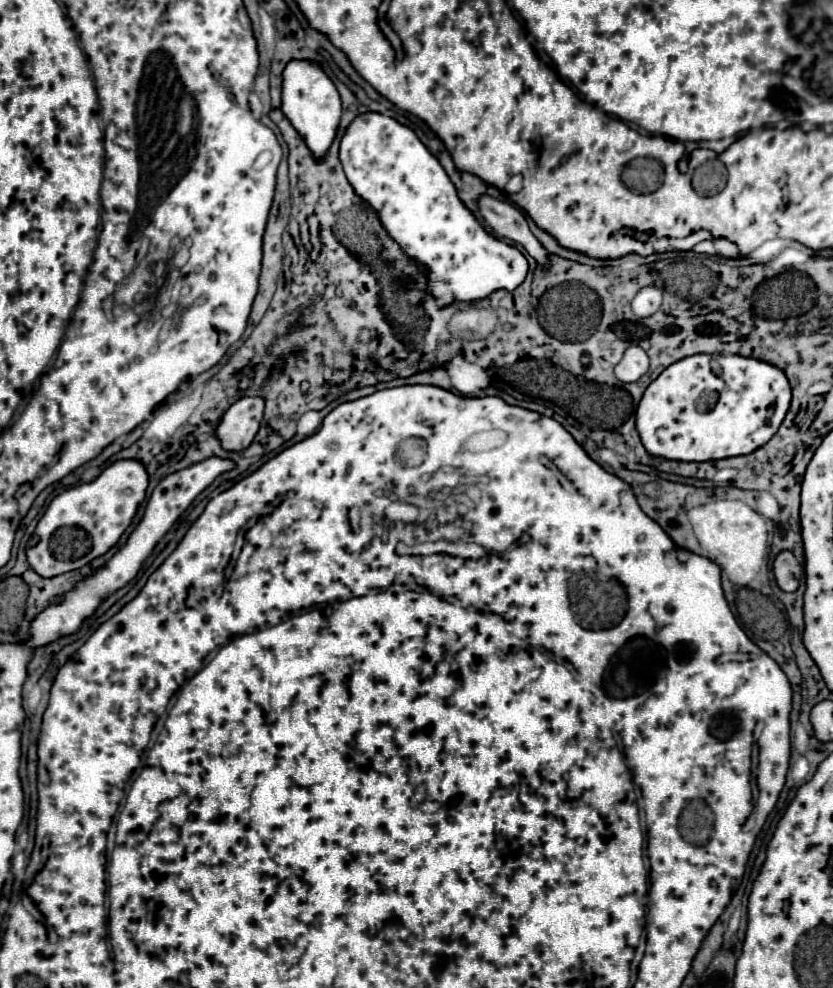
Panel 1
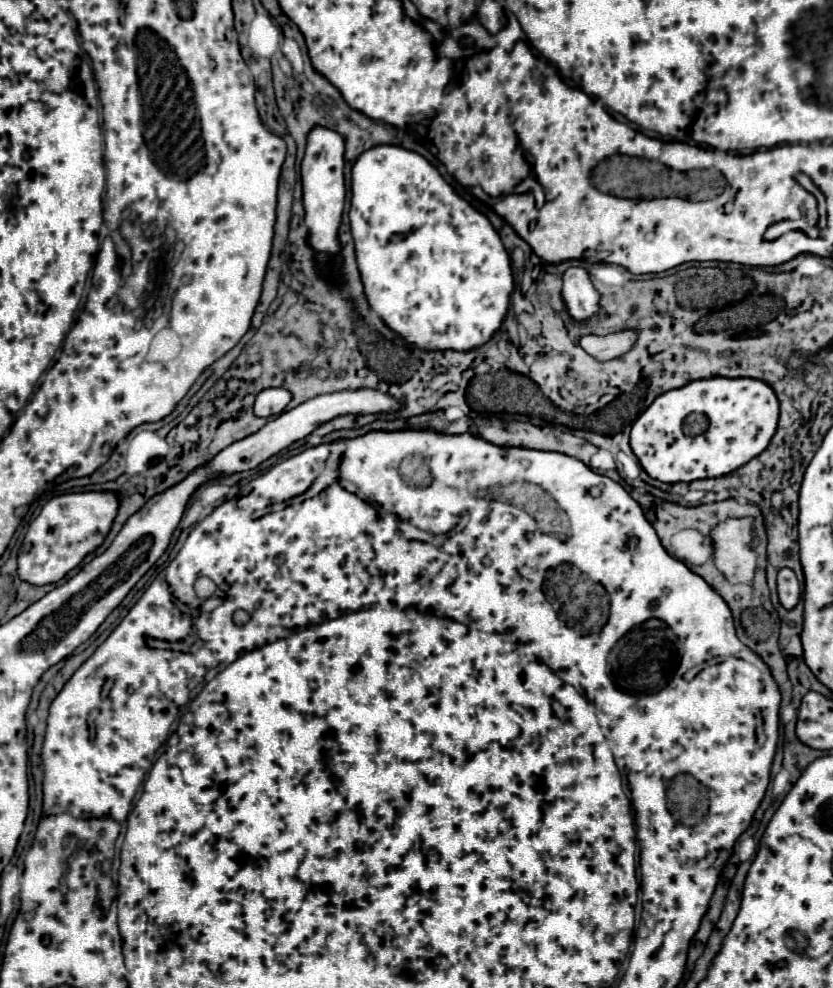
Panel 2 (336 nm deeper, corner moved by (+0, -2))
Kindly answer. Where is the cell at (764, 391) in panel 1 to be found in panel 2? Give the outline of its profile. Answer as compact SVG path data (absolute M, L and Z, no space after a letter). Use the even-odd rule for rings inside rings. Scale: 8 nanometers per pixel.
M723 378L693 380L681 388L669 390L653 400L653 404L635 420L631 428L631 448L639 458L643 470L661 482L693 482L699 478L717 478L735 472L755 456L759 456L771 442L779 420L779 400L769 384L755 378ZM691 412L705 412L711 420L709 428L699 436L687 436L683 422Z

